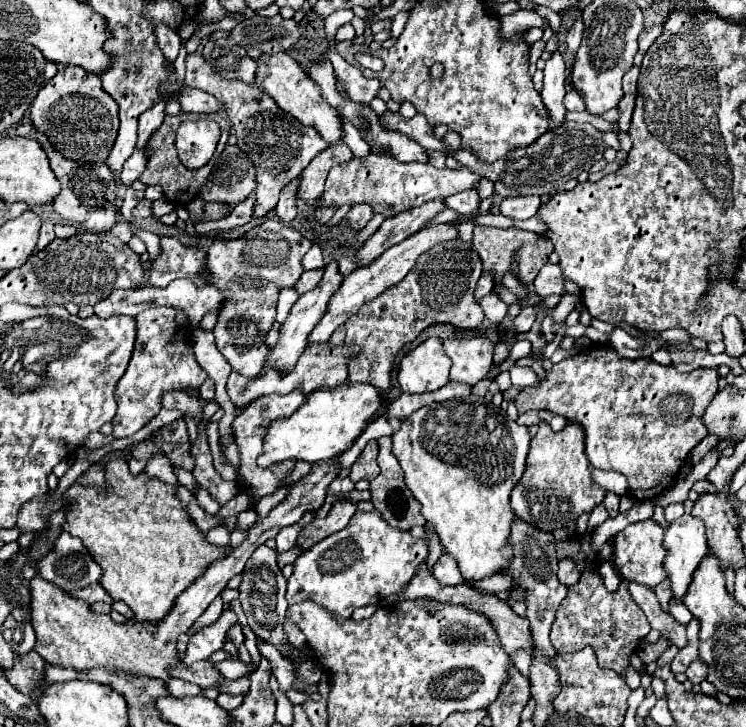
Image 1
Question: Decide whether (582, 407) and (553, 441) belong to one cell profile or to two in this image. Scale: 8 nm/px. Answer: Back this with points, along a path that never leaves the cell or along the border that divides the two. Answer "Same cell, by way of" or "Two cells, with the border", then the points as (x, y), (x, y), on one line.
Two cells, with the border (568, 421), (576, 422), (584, 428), (585, 452), (587, 458), (589, 459), (589, 462), (591, 463), (592, 468)

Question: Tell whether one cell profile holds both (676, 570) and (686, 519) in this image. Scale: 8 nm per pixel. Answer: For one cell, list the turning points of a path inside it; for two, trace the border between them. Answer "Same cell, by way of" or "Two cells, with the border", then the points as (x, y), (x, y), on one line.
Same cell, by way of (681, 552)

